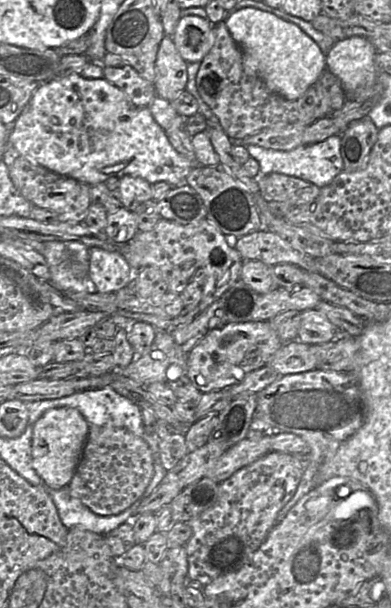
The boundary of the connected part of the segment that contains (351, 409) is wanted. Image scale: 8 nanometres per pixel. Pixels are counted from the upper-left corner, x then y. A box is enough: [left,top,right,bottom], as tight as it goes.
[257,369,365,522]

